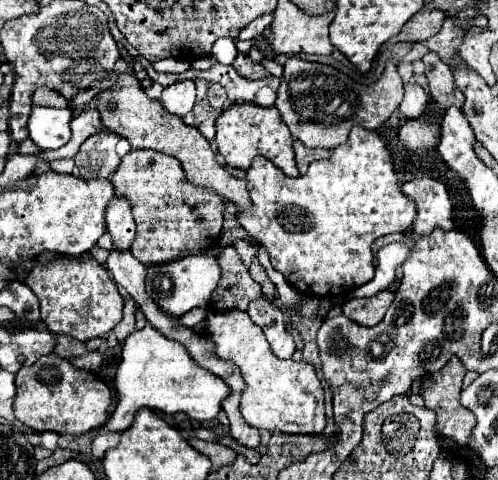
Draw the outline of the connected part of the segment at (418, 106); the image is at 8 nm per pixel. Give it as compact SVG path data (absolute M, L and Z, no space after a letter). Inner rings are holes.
M405 83L405 97L403 97L399 109L407 118L417 119L424 112L427 99L429 97L417 83ZM421 95L425 97L423 101L421 101Z

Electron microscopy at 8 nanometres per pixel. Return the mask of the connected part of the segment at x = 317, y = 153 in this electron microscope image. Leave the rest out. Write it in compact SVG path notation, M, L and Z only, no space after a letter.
M295 141L295 157L297 157L299 173L303 175L307 171L307 167L309 167L309 163L313 163L317 159L327 159L329 151L327 149L309 149L309 147L301 145L299 141Z

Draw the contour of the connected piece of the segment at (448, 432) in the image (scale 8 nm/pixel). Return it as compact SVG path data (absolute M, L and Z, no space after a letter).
M451 357L449 363L435 375L429 375L429 377L421 377L413 383L411 387L411 393L417 393L425 399L425 407L433 409L437 413L437 431L449 439L455 439L457 443L465 445L477 425L475 421L475 415L465 409L459 401L459 395L461 395L461 383L463 383L463 375L465 375L465 367L463 363L457 359L457 357Z

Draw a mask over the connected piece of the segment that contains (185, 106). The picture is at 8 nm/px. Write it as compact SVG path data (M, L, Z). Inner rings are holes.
M187 79L187 81L179 81L179 83L165 87L159 101L169 113L183 117L195 105L195 81Z

